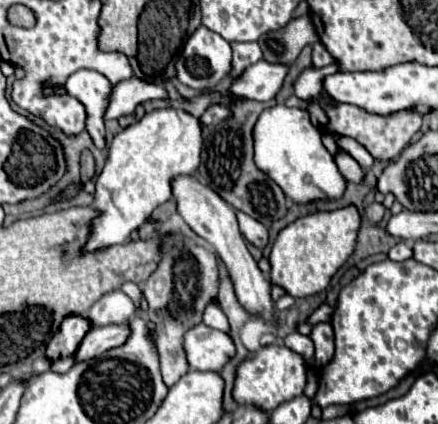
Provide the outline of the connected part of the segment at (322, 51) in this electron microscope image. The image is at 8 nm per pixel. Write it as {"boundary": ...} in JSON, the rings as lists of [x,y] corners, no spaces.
{"boundary":[[[315,42],[313,44],[313,66],[323,68],[323,66],[329,66],[331,62],[335,62],[335,58],[331,58],[331,54],[327,54],[327,48],[321,42]]]}

